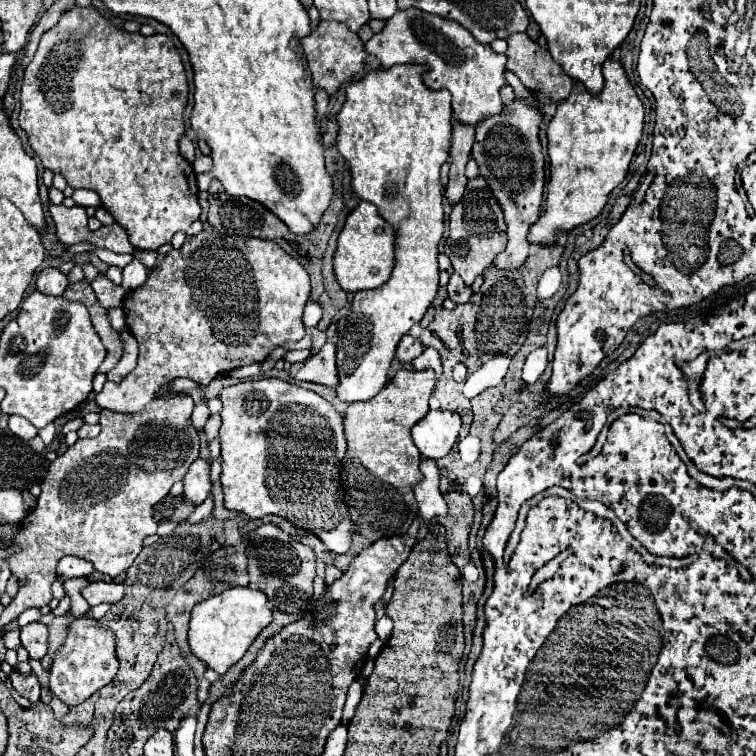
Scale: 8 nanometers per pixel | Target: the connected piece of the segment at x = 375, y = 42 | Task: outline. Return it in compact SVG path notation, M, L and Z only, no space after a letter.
M418 9L398 11L386 21L386 27L376 33L368 43L366 51L380 59L384 67L400 63L422 63L430 71L424 73L424 83L432 91L448 89L452 93L454 119L464 125L476 127L486 117L496 115L504 109L500 101L500 89L508 85L506 81L506 55L492 51L490 45L478 43L468 31L438 15L424 13Z

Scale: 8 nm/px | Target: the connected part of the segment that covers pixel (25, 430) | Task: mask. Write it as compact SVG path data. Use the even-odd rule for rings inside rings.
M12 415L12 417L10 417L8 429L10 429L14 435L18 435L20 439L32 439L32 437L38 433L38 429L36 429L28 419L18 417L18 415Z

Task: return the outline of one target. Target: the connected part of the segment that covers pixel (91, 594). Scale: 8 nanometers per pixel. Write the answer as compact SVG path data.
M94 581L94 583L88 583L86 587L82 587L80 593L88 601L90 607L100 605L100 603L116 603L124 595L124 583Z

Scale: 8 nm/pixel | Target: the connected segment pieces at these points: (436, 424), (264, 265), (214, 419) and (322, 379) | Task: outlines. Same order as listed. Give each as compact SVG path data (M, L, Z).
M430 411L412 427L412 439L420 449L422 457L442 459L450 453L458 439L460 415L452 411Z
M204 229L194 237L186 237L180 249L170 249L166 253L142 287L128 291L122 309L126 313L126 327L140 347L138 365L122 383L106 383L96 395L96 403L102 409L136 413L152 403L158 393L178 377L190 377L206 387L218 373L262 363L278 345L298 341L306 335L302 311L308 295L310 277L306 269L272 241L240 241L236 237L220 235L216 229Z
M210 415L208 421L206 421L206 425L204 425L208 441L212 441L218 435L218 429L220 429L220 417L218 415Z
M328 341L318 353L308 357L298 373L294 375L298 381L312 381L326 387L338 385L338 371L336 371L336 345Z

